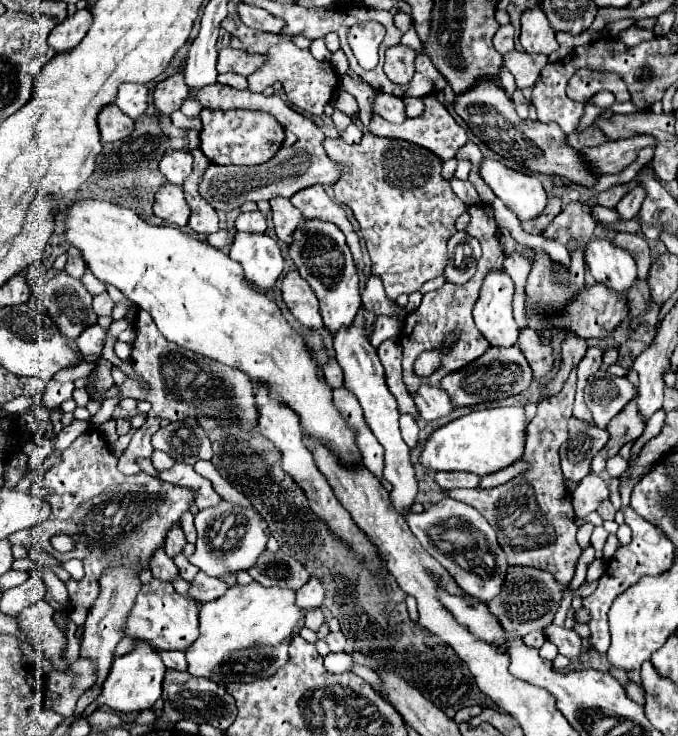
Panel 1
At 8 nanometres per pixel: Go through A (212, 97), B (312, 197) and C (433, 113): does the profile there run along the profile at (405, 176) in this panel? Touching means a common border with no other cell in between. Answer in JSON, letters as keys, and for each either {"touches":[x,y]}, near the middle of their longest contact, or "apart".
{"A":{"touches":[333,160]},"B":{"touches":[335,199]},"C":{"touches":[406,141]}}

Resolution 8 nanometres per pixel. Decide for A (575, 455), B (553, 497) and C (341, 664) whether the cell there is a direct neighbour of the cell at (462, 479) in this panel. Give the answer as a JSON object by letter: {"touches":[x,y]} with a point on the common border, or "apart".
{"A":"apart","B":{"touches":[462,488]},"C":"apart"}

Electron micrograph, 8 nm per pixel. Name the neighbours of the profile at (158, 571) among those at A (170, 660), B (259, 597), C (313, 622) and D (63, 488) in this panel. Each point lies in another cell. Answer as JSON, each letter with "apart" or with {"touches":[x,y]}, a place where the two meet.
{"A":"apart","B":"apart","C":"apart","D":{"touches":[153,555]}}

